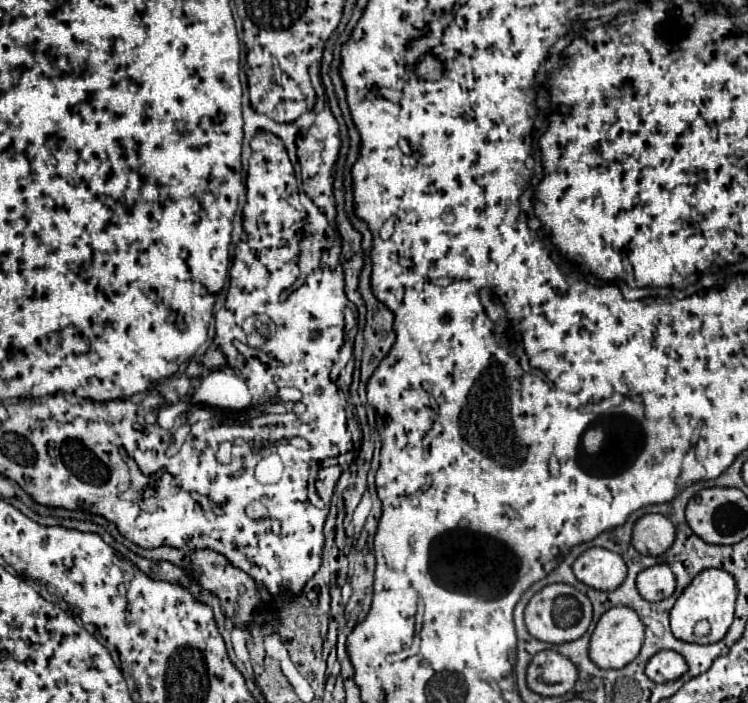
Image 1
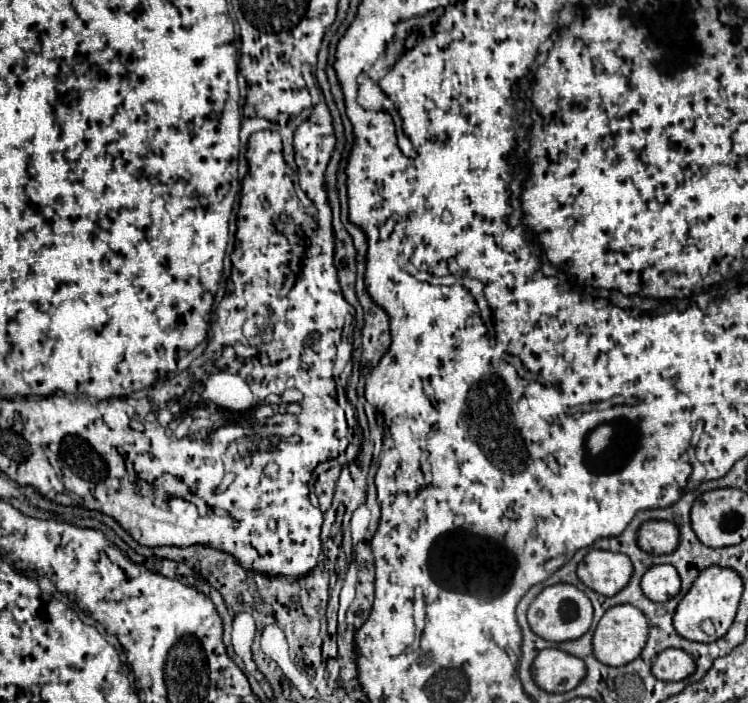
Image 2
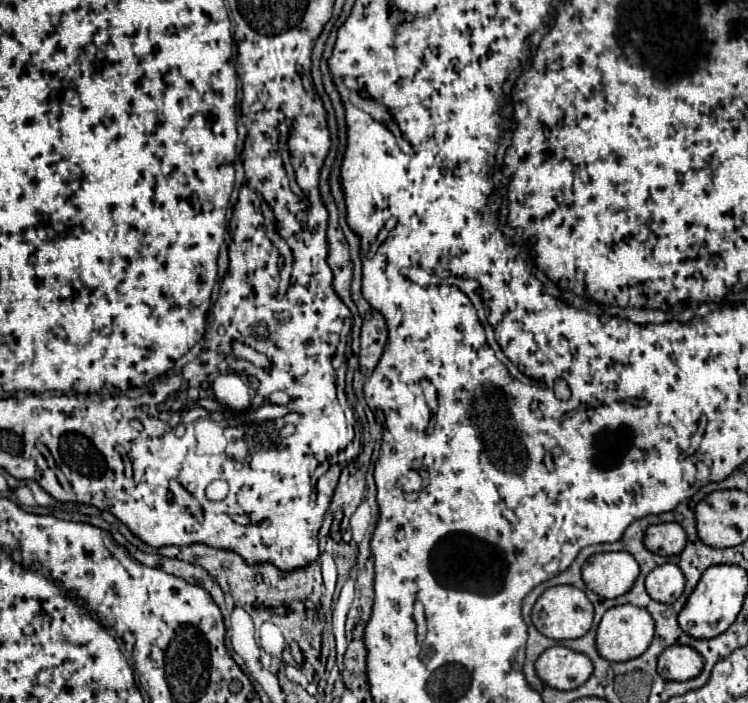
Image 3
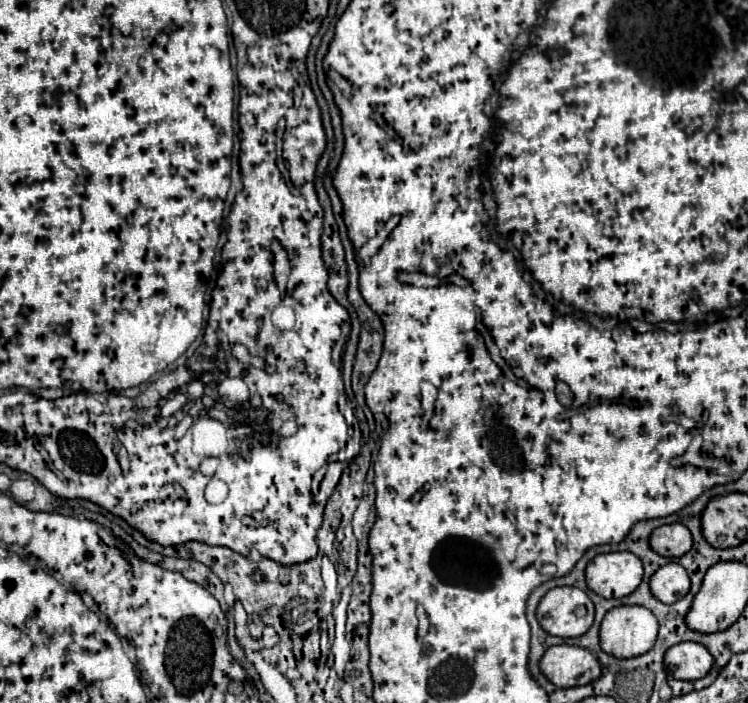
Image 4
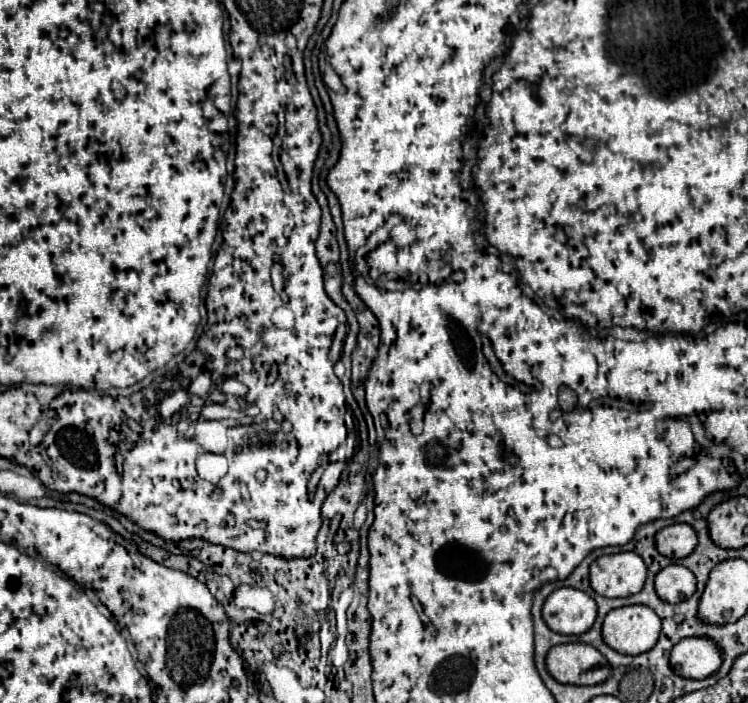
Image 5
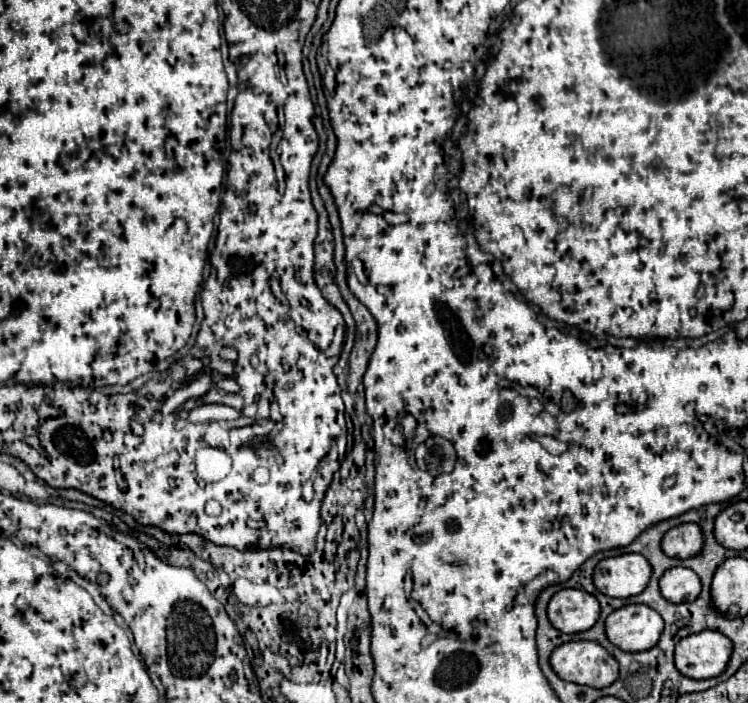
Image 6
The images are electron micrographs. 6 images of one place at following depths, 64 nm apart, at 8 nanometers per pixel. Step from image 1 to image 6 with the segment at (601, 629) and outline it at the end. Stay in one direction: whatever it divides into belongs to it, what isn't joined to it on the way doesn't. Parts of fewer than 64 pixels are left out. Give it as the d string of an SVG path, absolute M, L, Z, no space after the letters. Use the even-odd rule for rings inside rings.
M628 604L606 618L608 640L624 652L644 652L654 648L662 630L662 616L644 604Z

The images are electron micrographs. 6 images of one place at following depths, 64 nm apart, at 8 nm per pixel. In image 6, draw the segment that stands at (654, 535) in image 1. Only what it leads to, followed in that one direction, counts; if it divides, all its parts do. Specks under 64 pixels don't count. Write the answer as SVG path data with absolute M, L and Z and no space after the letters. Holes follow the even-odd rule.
M680 524L662 536L662 552L670 558L692 558L700 552L702 542L698 524Z

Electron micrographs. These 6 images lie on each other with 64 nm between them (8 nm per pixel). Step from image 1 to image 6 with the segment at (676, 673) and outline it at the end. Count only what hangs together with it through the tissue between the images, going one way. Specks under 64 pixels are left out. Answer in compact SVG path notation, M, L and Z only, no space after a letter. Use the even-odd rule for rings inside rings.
M708 630L680 640L674 650L674 664L688 678L714 678L724 672L730 652L732 642L724 634Z

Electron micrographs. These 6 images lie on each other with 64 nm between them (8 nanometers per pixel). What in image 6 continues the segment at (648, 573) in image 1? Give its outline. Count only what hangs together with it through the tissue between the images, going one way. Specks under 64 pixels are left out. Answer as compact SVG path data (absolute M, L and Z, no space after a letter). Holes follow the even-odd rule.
M684 566L668 568L660 578L660 592L668 602L692 602L700 594L700 578Z

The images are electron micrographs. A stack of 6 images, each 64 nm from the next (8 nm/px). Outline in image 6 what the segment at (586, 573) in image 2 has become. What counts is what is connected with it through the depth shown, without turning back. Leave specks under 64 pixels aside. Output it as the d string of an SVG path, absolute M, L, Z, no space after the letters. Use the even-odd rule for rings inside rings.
M620 554L604 558L594 568L594 586L598 592L612 596L612 598L630 598L640 594L648 586L648 576L652 574L652 568L648 568L648 560L640 554Z

